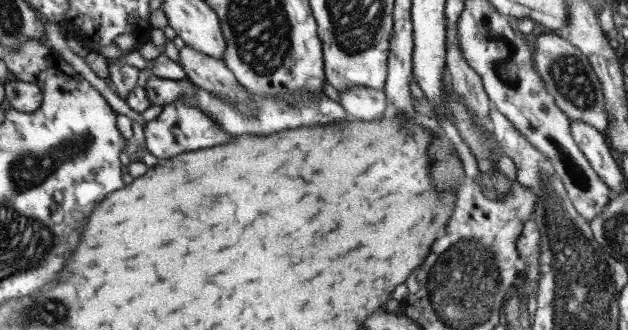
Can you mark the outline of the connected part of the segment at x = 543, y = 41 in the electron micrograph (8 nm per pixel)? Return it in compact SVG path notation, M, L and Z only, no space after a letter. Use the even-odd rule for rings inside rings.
M541 34L537 38L533 61L546 89L567 118L570 120L581 119L591 124L599 132L607 131L608 114L601 82L593 72L587 56L583 55L578 47L575 47L564 35Z

